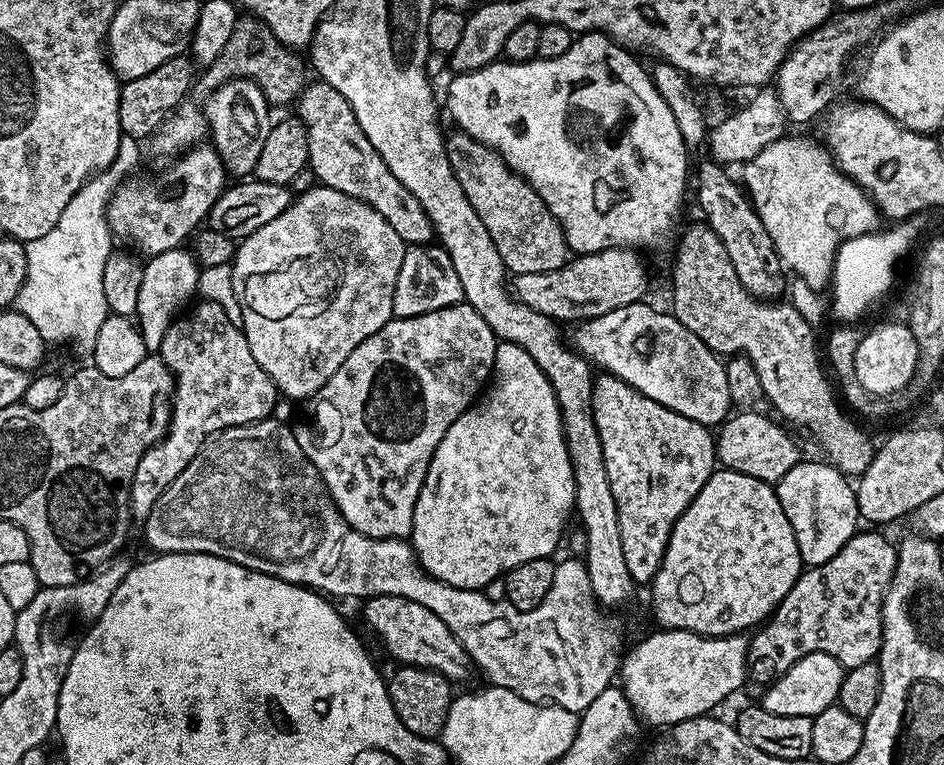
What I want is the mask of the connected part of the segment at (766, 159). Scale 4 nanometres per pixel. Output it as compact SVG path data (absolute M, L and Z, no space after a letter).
M785 134L780 139L770 142L766 150L759 152L753 160L744 165L742 184L753 207L756 208L758 218L762 220L773 240L773 246L783 267L819 290L829 287L840 244L852 236L866 235L881 227L882 217L871 196L855 180L844 175L836 167L832 153L823 143L815 144L808 136Z

